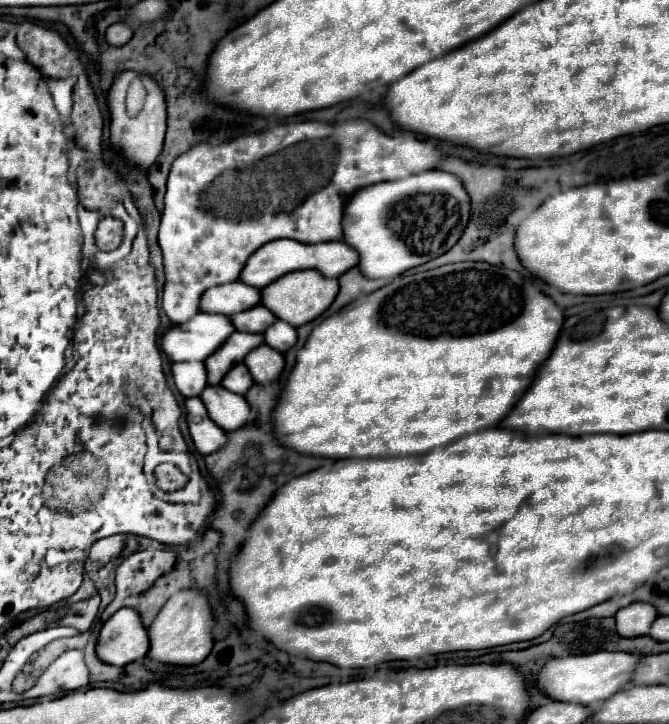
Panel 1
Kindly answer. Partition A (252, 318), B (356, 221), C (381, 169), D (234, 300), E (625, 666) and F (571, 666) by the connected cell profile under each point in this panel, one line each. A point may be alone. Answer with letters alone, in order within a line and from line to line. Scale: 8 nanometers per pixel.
A
B
C
D
E F

